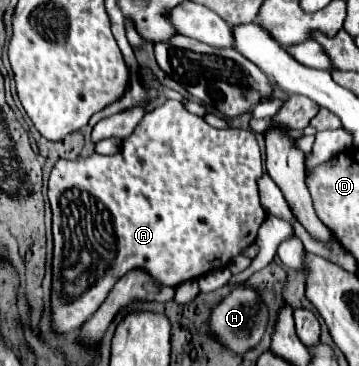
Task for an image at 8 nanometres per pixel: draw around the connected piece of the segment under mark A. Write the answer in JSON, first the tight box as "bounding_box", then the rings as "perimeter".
{"bounding_box":[49,100,267,336],"perimeter":[[[167,100],[161,106],[149,110],[143,116],[143,120],[139,122],[139,126],[135,128],[135,132],[123,140],[123,148],[115,156],[101,156],[101,154],[93,152],[89,158],[75,160],[75,162],[59,160],[53,166],[51,176],[49,176],[49,202],[51,202],[51,210],[53,210],[53,280],[51,280],[51,300],[49,300],[51,330],[55,334],[63,336],[63,334],[71,334],[77,328],[81,328],[93,316],[93,312],[103,304],[103,300],[107,298],[107,294],[111,292],[115,282],[129,270],[139,268],[163,286],[177,286],[185,280],[195,280],[203,274],[229,266],[231,260],[241,252],[241,248],[255,242],[259,226],[263,224],[263,220],[267,216],[259,202],[259,190],[257,190],[257,178],[261,174],[263,174],[261,152],[259,152],[259,144],[251,130],[213,128],[213,126],[205,124],[205,120],[201,116],[187,112],[183,108],[183,104],[177,100]]]}

